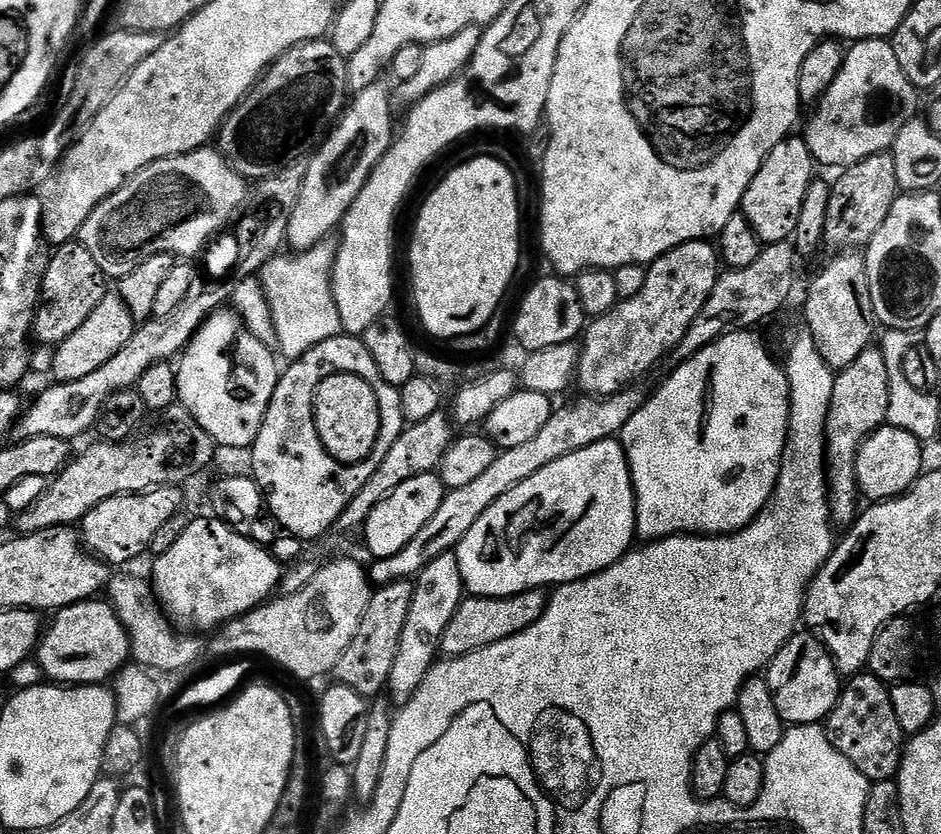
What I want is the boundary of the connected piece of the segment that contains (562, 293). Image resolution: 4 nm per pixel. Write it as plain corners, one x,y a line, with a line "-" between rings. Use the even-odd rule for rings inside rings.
551,275
545,280
538,281
525,294
524,301
521,302
520,309
516,312
516,340
528,354
538,350
550,350
550,346
571,344
586,328
586,317
575,283
559,275

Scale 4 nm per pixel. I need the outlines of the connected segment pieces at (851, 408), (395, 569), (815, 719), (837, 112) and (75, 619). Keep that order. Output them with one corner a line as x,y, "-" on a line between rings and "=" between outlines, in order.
873,346
858,356
851,366
835,373
834,394
824,423
824,458
828,477
828,511
837,525
851,526
861,511
862,493
856,477
860,447
879,428
888,424
891,382
886,361
879,347
=
635,387
626,388
613,396
580,398
584,400
576,400
565,408
557,407
545,429
531,442
503,449
497,455
494,466
490,466
490,470
486,470
475,482
451,489
445,495
442,506
438,508
438,514
434,514
434,518
430,518
430,522
426,522
426,526
422,526
422,530
414,534
410,546
402,546
402,550
398,550
398,554
390,558
373,559
372,568
370,564
371,583
383,586
399,580
412,580
419,576
420,572
430,566
436,558
457,548
462,538
470,534
470,526
474,526
474,522
478,522
478,518
482,518
482,514
486,514
486,510
490,510
490,506
494,506
494,502
498,502
502,494
510,494
514,486
538,474
542,466
550,466
550,462
558,462
558,458
566,458
566,454
574,454
584,447
619,437
630,422
630,418
634,418
636,411
645,402
645,393
636,391
640,390
=
808,630
797,631
779,648
766,668
766,679
770,694
774,694
774,706
778,706
778,714
788,726
816,726
827,721
842,691
842,673
836,669
834,658
826,650
824,643
=
887,39
853,43
847,49
838,78
834,78
830,90
826,90
819,104
815,105
813,112
816,113
808,124
806,139
813,161
817,165
825,164
828,168
843,170
880,152
888,152
906,122
917,115
916,96
918,90
910,78
906,78
902,66
898,66
898,58
894,58
894,50
=
107,599
83,600
59,609
53,616
56,617
52,625
43,629
34,653
36,663
51,683
61,686
103,685
129,663
132,647
128,631

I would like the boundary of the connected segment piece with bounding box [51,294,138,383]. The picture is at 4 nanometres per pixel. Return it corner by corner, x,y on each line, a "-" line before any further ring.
119,294
104,296
102,302
98,302
98,310
94,310
94,314
90,314
90,318
86,318
86,322
82,322
82,326
70,334
70,338
55,345
51,375
56,376
57,381
70,383
94,373
130,342
137,327
137,320
126,310
126,304

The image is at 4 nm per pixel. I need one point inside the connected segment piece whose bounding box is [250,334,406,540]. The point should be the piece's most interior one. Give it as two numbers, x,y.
305,489

